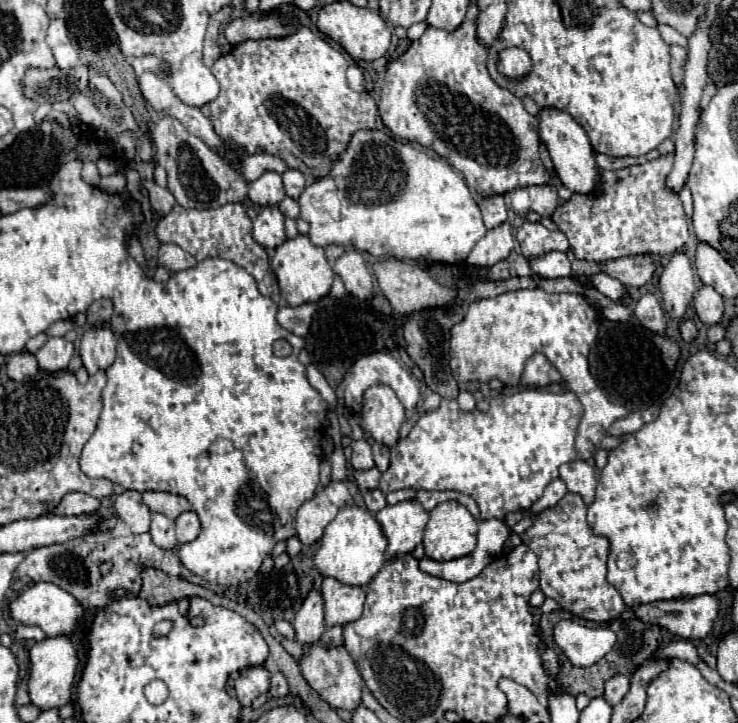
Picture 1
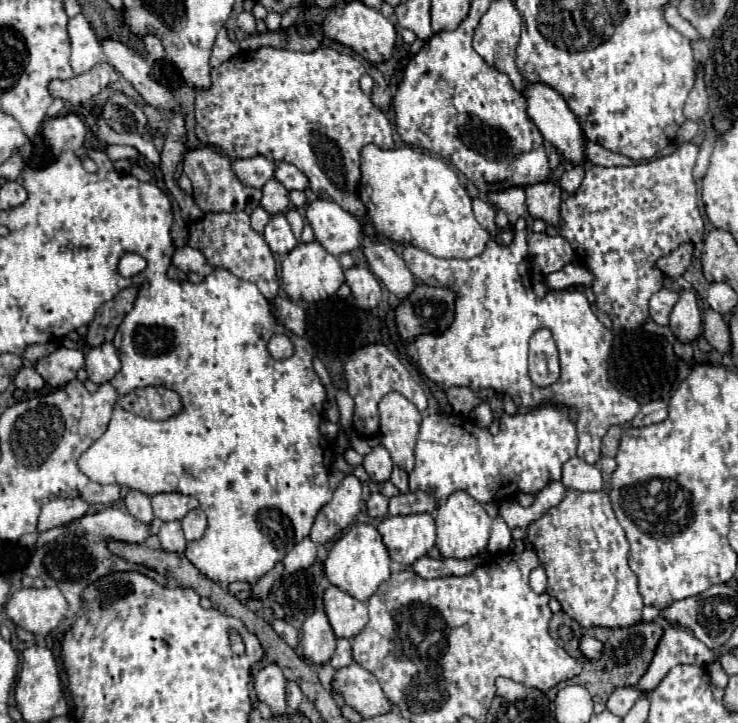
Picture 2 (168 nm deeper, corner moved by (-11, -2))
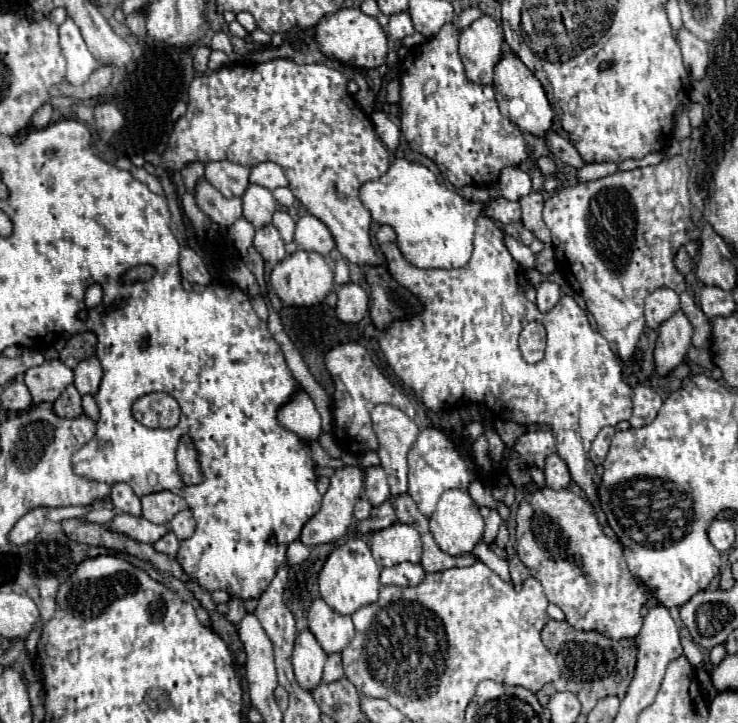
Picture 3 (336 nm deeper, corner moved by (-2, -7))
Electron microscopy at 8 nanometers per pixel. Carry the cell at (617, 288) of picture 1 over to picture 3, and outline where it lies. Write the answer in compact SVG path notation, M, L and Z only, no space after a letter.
M544 281L544 283L540 283L540 287L536 289L536 295L538 295L538 299L536 299L536 305L538 305L538 309L540 311L550 311L556 303L558 303L558 299L560 299L560 285L558 283L552 283L552 281Z

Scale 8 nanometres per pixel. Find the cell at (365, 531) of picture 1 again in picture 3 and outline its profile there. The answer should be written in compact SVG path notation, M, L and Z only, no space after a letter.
M350 537L350 539L346 539L346 543L336 547L328 555L328 559L318 575L318 587L320 587L322 599L328 603L328 607L342 615L352 615L362 605L374 603L378 599L378 591L380 591L380 567L376 565L368 543L360 537Z

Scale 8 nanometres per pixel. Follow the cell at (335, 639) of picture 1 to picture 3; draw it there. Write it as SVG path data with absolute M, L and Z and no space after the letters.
M330 653L328 655L328 661L324 665L324 681L326 683L332 683L332 681L338 681L342 677L344 677L344 669L342 669L340 653Z

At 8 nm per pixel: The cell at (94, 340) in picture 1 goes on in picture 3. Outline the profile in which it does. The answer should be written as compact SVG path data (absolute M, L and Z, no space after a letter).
M88 357L86 361L80 361L74 369L74 385L80 391L80 395L96 395L102 379L102 367L98 357Z

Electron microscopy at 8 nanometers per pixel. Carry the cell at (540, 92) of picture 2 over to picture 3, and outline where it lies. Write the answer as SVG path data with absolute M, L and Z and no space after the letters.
M504 51L502 61L494 69L494 91L496 91L496 101L500 107L500 113L504 117L508 117L512 123L516 123L524 133L530 133L536 137L546 137L546 133L552 129L554 109L552 109L540 81L512 51Z

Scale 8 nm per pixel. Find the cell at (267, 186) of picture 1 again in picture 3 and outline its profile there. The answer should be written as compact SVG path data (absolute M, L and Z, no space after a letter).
M250 185L246 193L242 195L244 203L244 217L258 229L262 225L268 225L272 221L274 211L278 209L278 203L266 187L260 185Z

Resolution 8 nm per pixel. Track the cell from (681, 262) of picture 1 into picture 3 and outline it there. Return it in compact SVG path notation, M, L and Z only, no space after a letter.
M678 309L668 321L660 325L658 341L654 349L654 361L660 375L670 373L676 365L684 361L692 341L692 333L694 327L682 309Z

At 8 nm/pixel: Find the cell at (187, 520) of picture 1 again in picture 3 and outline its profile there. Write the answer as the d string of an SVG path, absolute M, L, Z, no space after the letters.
M190 509L186 511L180 511L172 521L170 521L170 529L176 533L176 537L182 541L182 539L190 539L194 535L194 529L196 529L196 521L194 521L194 515L190 513Z

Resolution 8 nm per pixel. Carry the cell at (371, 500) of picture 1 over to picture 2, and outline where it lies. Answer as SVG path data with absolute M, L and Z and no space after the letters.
M373 492L371 498L367 500L367 514L371 518L387 516L387 496L383 496L381 492Z

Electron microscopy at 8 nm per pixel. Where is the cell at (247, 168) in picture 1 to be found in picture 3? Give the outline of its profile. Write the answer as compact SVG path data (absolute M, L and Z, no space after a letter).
M218 161L208 163L204 177L224 195L224 197L240 197L250 185L250 167Z

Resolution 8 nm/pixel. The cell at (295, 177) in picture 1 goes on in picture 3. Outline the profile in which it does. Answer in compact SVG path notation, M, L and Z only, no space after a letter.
M260 163L260 165L252 167L250 183L262 185L270 191L274 191L278 187L288 187L288 179L286 179L282 167L276 165L276 163Z

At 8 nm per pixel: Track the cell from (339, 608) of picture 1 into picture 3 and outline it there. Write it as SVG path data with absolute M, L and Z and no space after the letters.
M324 599L312 603L312 609L308 611L308 629L326 653L342 651L356 633L352 619L330 609Z

